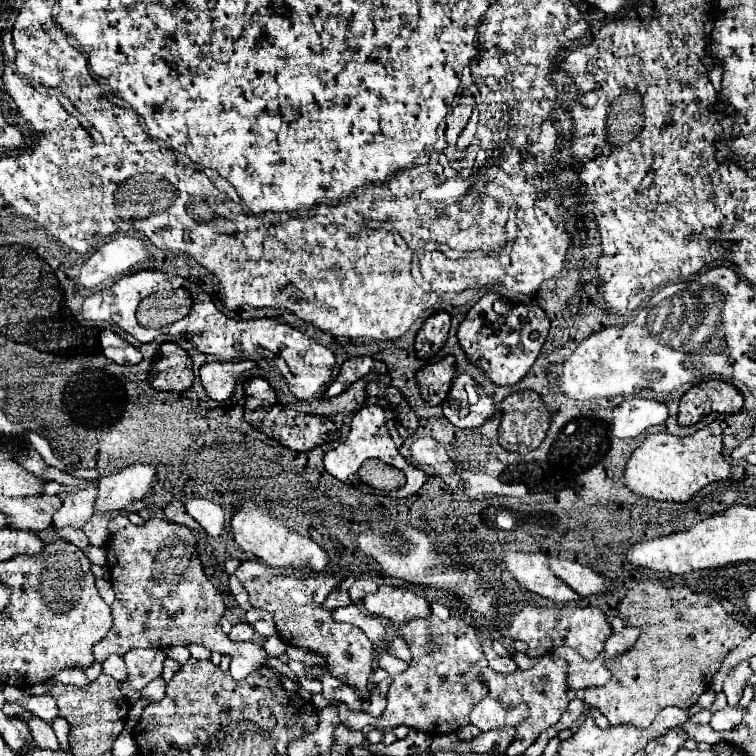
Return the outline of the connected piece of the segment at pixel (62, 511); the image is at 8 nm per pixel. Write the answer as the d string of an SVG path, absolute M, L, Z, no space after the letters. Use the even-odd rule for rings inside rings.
M87 484L85 488L77 488L75 492L63 498L63 506L53 516L53 528L83 528L85 522L95 514L93 504L97 498L97 486Z

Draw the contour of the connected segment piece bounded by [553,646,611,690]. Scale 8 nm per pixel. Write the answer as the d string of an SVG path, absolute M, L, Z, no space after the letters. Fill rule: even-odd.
M567 646L557 648L553 654L561 656L567 662L567 686L573 690L581 690L587 686L603 686L611 678L611 672L603 666L603 656L595 660L585 660L579 658L579 654L575 654L575 650Z

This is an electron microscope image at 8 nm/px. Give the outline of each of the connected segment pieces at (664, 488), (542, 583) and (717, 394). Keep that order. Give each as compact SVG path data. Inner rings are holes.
M711 422L707 428L697 430L691 436L673 436L673 434L651 434L643 444L631 454L625 466L625 486L631 492L659 500L659 502L687 502L697 490L709 482L717 480L741 480L745 470L741 466L731 466L721 454L721 426Z
M505 552L503 562L521 586L543 598L549 598L559 604L581 600L581 596L575 590L571 590L571 586L567 586L563 580L551 574L547 566L547 556L543 552Z
M709 380L699 386L693 386L683 394L679 402L677 422L679 426L691 426L699 422L699 416L709 412L719 414L737 414L743 406L741 392L723 380Z

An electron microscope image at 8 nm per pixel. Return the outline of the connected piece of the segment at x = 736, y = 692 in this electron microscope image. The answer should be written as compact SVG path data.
M741 662L735 670L729 672L729 676L725 678L725 684L723 684L723 692L727 696L729 706L733 706L733 708L739 706L739 700L743 696L743 688L745 688L751 674L753 674L753 670L749 668L749 662Z

